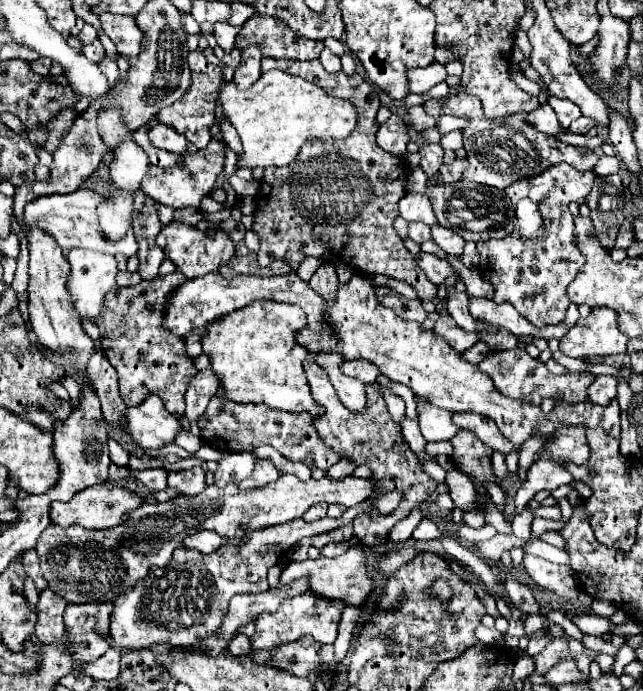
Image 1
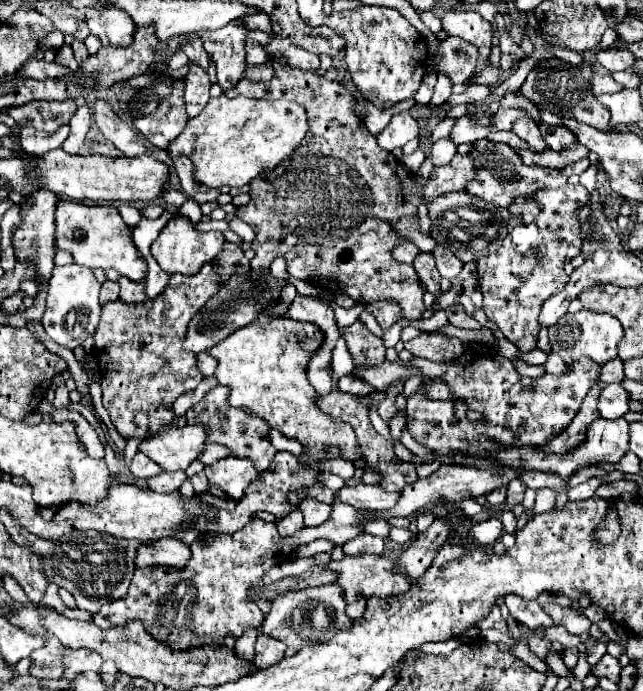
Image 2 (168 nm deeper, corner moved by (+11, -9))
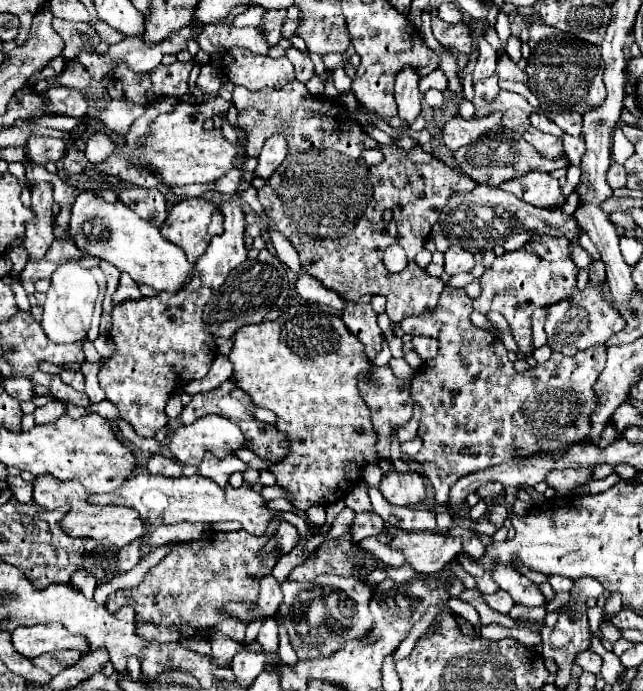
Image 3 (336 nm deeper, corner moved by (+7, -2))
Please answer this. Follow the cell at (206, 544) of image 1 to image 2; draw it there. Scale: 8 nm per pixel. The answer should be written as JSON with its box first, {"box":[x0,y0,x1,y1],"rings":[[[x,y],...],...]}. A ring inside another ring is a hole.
{"box":[138,538,190,568],"rings":[[[164,538],[154,542],[154,546],[142,546],[138,550],[138,566],[182,568],[188,558],[190,558],[190,546],[174,538]]]}

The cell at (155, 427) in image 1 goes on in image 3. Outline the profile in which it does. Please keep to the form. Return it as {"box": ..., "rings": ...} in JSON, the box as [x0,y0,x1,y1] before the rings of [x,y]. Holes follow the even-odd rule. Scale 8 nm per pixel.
{"box":[166,417,244,465],"rings":[[[200,417],[200,421],[184,425],[174,435],[170,435],[166,447],[176,461],[198,465],[206,451],[218,459],[224,459],[242,449],[244,433],[226,417]]]}

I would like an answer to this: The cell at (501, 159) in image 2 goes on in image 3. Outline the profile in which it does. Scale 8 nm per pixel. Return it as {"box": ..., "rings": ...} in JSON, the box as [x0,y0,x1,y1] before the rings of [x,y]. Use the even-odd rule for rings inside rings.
{"box":[500,173,566,207],"rings":[[[528,173],[528,177],[508,181],[508,185],[502,185],[500,189],[514,193],[518,199],[536,207],[562,207],[566,203],[558,179],[548,173]]]}

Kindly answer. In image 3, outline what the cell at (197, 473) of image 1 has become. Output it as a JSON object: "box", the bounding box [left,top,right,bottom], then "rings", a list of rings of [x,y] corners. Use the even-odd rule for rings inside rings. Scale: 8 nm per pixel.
{"box":[148,455,182,477],"rings":[[[152,455],[150,457],[150,461],[148,461],[148,471],[152,473],[152,475],[164,475],[164,477],[178,477],[178,475],[182,475],[182,467],[180,467],[180,463],[176,463],[174,459],[168,459],[168,457],[164,457],[164,455]]]}

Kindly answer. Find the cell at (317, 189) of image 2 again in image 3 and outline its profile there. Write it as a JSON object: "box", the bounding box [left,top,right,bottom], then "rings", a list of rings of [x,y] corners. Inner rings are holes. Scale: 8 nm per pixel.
{"box":[232,81,476,323],"rings":[[[292,81],[292,83],[288,83],[288,85],[284,85],[284,87],[282,87],[282,89],[280,89],[280,91],[266,91],[266,89],[262,89],[262,91],[258,91],[258,93],[246,93],[246,89],[244,89],[244,91],[242,91],[242,89],[240,89],[240,87],[236,87],[236,89],[234,89],[234,93],[232,93],[232,99],[234,99],[234,105],[236,105],[236,109],[238,109],[238,125],[240,125],[240,127],[242,127],[242,129],[244,129],[244,131],[246,131],[246,133],[248,133],[248,143],[246,143],[246,151],[248,151],[248,155],[250,155],[250,157],[254,157],[254,155],[258,155],[258,153],[260,153],[260,149],[262,149],[262,145],[264,145],[264,141],[266,141],[266,139],[268,139],[268,137],[272,137],[272,135],[274,135],[274,133],[282,133],[282,135],[284,135],[284,137],[286,137],[286,139],[288,139],[288,155],[286,155],[286,161],[284,161],[284,163],[282,163],[282,165],[280,165],[280,169],[278,169],[278,171],[276,171],[276,173],[274,173],[274,175],[272,175],[272,177],[270,177],[270,179],[268,179],[268,183],[266,183],[266,187],[262,187],[262,189],[260,189],[260,191],[258,191],[258,201],[260,201],[260,203],[262,203],[262,207],[264,207],[264,209],[266,209],[266,211],[268,211],[268,215],[270,215],[270,219],[272,219],[272,221],[274,221],[274,223],[276,223],[276,227],[278,227],[278,231],[280,231],[280,233],[282,233],[282,235],[284,235],[284,237],[286,237],[286,239],[288,239],[288,241],[290,241],[290,243],[292,243],[292,245],[294,245],[294,247],[296,247],[296,251],[298,251],[298,255],[300,255],[300,263],[302,263],[302,267],[306,267],[306,271],[308,271],[308,273],[312,273],[312,275],[314,275],[314,277],[318,277],[318,279],[320,279],[320,281],[322,281],[322,283],[324,283],[324,285],[326,285],[326,287],[330,287],[330,289],[332,289],[332,291],[336,291],[336,293],[338,293],[338,295],[342,295],[342,297],[344,297],[344,299],[346,299],[346,301],[358,301],[358,299],[360,299],[360,297],[362,297],[362,295],[384,295],[384,297],[386,297],[386,299],[388,299],[388,317],[390,317],[390,321],[392,321],[392,323],[398,323],[398,321],[402,321],[402,319],[404,319],[404,317],[406,317],[406,315],[410,315],[410,313],[424,313],[424,309],[430,309],[430,307],[434,307],[434,305],[436,305],[436,301],[438,301],[438,297],[440,297],[440,293],[442,293],[442,287],[444,287],[444,281],[442,281],[442,279],[438,279],[438,277],[432,277],[432,275],[428,275],[428,273],[426,273],[426,271],[422,271],[422,269],[420,269],[420,267],[418,267],[418,265],[416,265],[416,263],[414,263],[414,257],[416,257],[416,255],[418,255],[418,253],[420,253],[420,251],[422,251],[422,247],[424,247],[424,243],[426,243],[426,239],[428,239],[428,235],[430,235],[430,229],[432,229],[432,225],[434,225],[434,223],[436,223],[436,221],[438,221],[438,219],[440,219],[440,213],[442,213],[442,209],[444,209],[444,207],[446,207],[446,205],[448,205],[448,199],[450,199],[450,197],[452,197],[452,195],[456,195],[456,193],[468,193],[468,191],[472,191],[472,189],[474,189],[474,187],[476,187],[476,183],[474,183],[474,181],[468,181],[468,177],[464,177],[464,175],[462,175],[462,173],[458,173],[458,169],[450,169],[450,167],[446,167],[446,165],[444,165],[444,163],[440,163],[440,161],[436,161],[436,159],[434,159],[434,157],[432,157],[432,155],[430,155],[430,153],[424,153],[424,151],[422,151],[422,147],[418,147],[418,145],[416,145],[416,147],[412,147],[412,149],[410,149],[410,153],[408,153],[408,151],[404,151],[404,149],[400,149],[400,147],[396,147],[396,145],[384,145],[384,147],[380,147],[380,145],[376,145],[376,141],[374,141],[374,139],[370,139],[370,137],[368,137],[368,135],[364,135],[364,131],[362,131],[362,127],[360,127],[360,125],[358,125],[358,123],[354,123],[354,121],[350,121],[350,119],[348,119],[348,111],[346,111],[346,109],[344,109],[344,107],[342,107],[342,105],[340,105],[340,103],[338,103],[338,101],[328,101],[328,99],[316,99],[316,97],[312,97],[312,95],[308,95],[308,91],[306,91],[306,85],[304,85],[304,83],[300,83],[300,81]],[[376,147],[380,147],[380,151],[382,151],[382,153],[384,153],[384,163],[380,163],[380,165],[374,165],[374,167],[372,167],[372,165],[366,165],[366,163],[364,163],[364,161],[362,161],[362,151],[364,151],[364,149],[376,149]],[[388,209],[390,209],[390,211],[392,211],[392,219],[390,219],[390,221],[386,221],[386,219],[384,219],[384,211],[388,211]],[[392,243],[398,243],[398,245],[402,245],[402,247],[404,247],[404,249],[406,249],[406,253],[408,253],[408,259],[410,259],[410,263],[408,263],[408,267],[406,267],[406,271],[402,271],[402,273],[390,273],[390,271],[386,271],[386,267],[384,267],[384,263],[382,263],[382,253],[384,253],[384,249],[386,249],[386,247],[388,247],[388,245],[392,245]]]}

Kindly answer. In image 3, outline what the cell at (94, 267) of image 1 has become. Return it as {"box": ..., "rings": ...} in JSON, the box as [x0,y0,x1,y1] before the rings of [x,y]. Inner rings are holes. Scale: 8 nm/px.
{"box":[40,263,98,343],"rings":[[[76,263],[60,265],[56,273],[52,275],[52,283],[46,293],[46,303],[44,303],[44,317],[40,323],[46,337],[54,343],[84,341],[90,329],[90,319],[92,319],[96,297],[98,297],[98,285],[88,269],[82,269]]]}

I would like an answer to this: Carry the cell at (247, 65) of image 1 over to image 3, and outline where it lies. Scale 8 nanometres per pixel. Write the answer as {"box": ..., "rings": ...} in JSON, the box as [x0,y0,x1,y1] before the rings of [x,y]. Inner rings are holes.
{"box":[262,9,286,45],"rings":[[[276,9],[276,11],[268,11],[264,21],[262,21],[262,29],[266,31],[266,39],[270,45],[276,45],[282,37],[282,25],[284,25],[284,17],[286,17],[286,9]]]}

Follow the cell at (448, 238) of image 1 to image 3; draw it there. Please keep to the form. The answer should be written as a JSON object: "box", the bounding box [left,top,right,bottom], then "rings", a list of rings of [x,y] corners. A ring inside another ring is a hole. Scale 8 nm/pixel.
{"box":[444,245,474,275],"rings":[[[452,245],[446,253],[444,253],[444,271],[448,275],[456,275],[456,273],[464,273],[464,271],[472,271],[474,267],[474,255],[470,251],[466,251],[460,245]]]}

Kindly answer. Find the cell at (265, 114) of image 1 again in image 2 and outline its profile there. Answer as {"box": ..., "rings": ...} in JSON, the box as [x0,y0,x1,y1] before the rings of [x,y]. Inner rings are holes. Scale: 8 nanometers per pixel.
{"box":[168,94,308,188],"rings":[[[226,94],[218,98],[210,98],[206,108],[192,120],[188,120],[184,132],[168,146],[168,152],[174,156],[186,154],[196,170],[194,178],[208,188],[220,188],[224,184],[228,186],[244,186],[250,184],[252,178],[256,178],[262,172],[272,172],[286,156],[294,152],[294,148],[302,142],[302,138],[308,132],[308,116],[304,106],[290,100],[254,100],[246,96],[228,98]]]}

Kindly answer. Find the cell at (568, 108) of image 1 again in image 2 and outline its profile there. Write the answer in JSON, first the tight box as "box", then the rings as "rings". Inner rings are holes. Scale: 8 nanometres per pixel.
{"box":[540,122,576,150],"rings":[[[542,122],[540,124],[540,132],[542,132],[544,142],[552,150],[560,150],[562,146],[570,146],[576,140],[576,136],[572,136],[566,126],[550,126],[550,124]]]}

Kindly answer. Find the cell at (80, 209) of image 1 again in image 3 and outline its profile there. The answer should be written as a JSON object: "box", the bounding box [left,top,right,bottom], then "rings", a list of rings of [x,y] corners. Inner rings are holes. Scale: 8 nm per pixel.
{"box":[70,193,194,293],"rings":[[[80,193],[72,205],[70,233],[74,235],[76,245],[80,249],[116,265],[120,271],[128,273],[136,283],[146,283],[156,291],[178,293],[192,279],[194,263],[186,259],[186,253],[178,245],[164,239],[154,223],[140,219],[132,209],[128,209],[120,201],[106,203],[94,193]]]}

